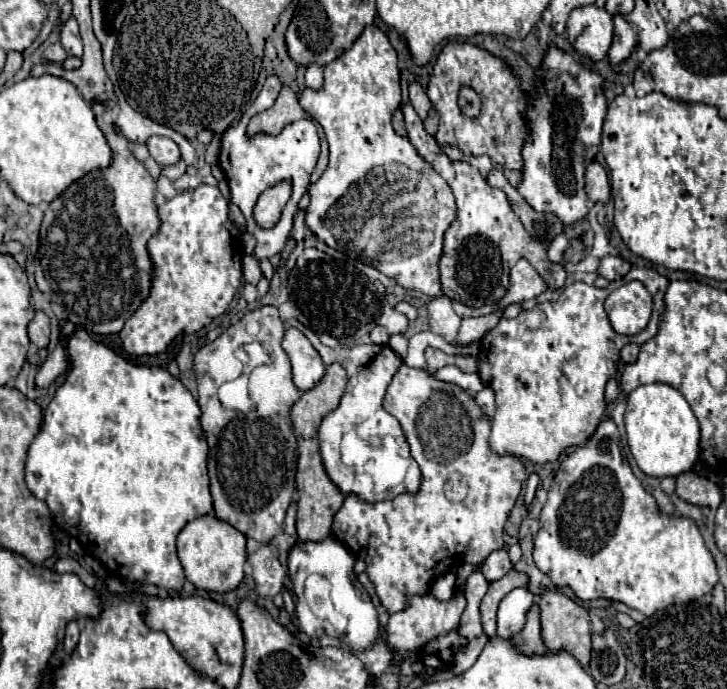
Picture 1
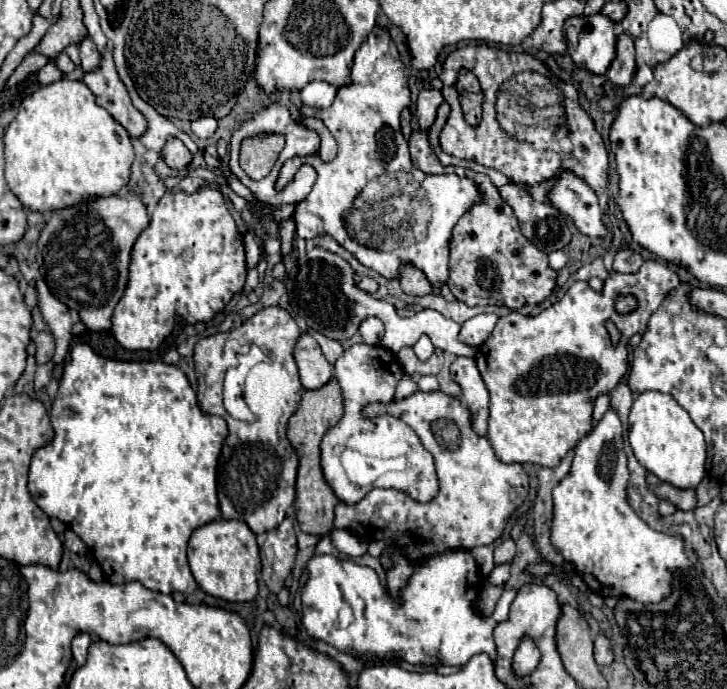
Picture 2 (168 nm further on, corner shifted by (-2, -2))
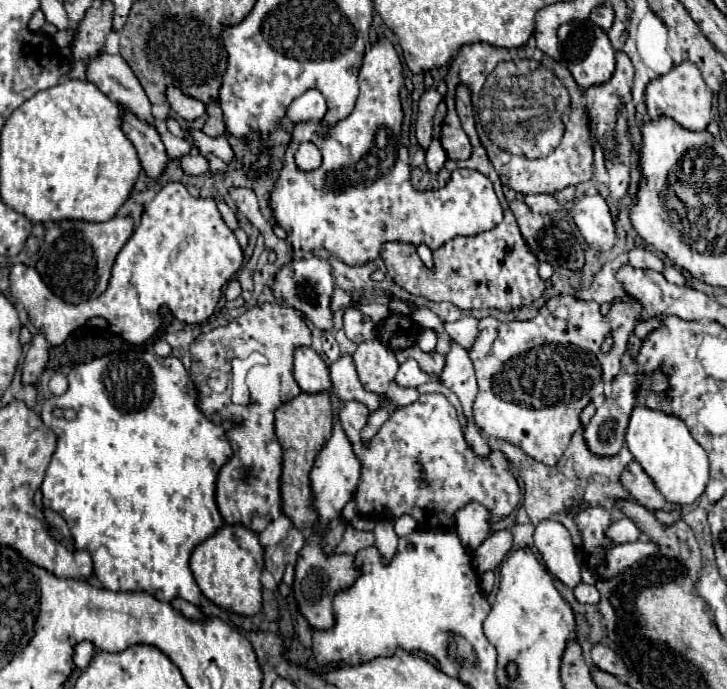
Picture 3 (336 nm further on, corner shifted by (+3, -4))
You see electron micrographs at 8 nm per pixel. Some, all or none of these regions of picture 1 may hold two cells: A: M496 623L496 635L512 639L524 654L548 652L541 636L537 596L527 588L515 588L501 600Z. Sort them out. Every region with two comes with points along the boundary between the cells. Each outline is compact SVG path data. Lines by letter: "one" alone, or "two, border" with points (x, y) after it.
A: two, border (536, 602), (528, 610), (523, 627), (512, 639)

